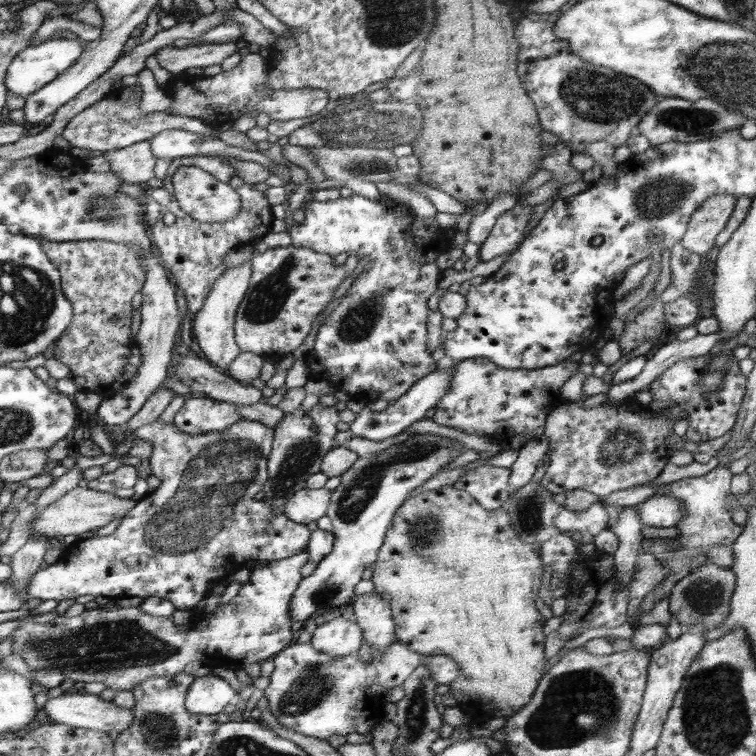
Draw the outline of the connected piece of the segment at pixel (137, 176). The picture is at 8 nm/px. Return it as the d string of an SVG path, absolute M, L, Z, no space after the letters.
M144 140L121 150L107 151L104 157L122 184L147 185L155 177L154 167L157 160L152 155L150 146L150 141Z

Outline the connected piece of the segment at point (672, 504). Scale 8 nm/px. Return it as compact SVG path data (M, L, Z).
M654 495L646 502L636 505L643 526L670 528L677 526L685 516L683 502L672 495Z

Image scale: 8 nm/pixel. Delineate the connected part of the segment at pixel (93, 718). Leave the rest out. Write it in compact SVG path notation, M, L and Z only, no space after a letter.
M64 693L47 700L44 710L52 722L66 724L69 728L84 728L100 732L124 732L133 724L135 712L132 709L121 707L112 701L103 700L100 695L88 693Z

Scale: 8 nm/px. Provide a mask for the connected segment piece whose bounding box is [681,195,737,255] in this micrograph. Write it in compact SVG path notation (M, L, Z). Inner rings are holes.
M716 195L704 201L699 211L691 216L687 232L681 240L683 248L692 253L707 254L730 222L736 202L732 195Z

